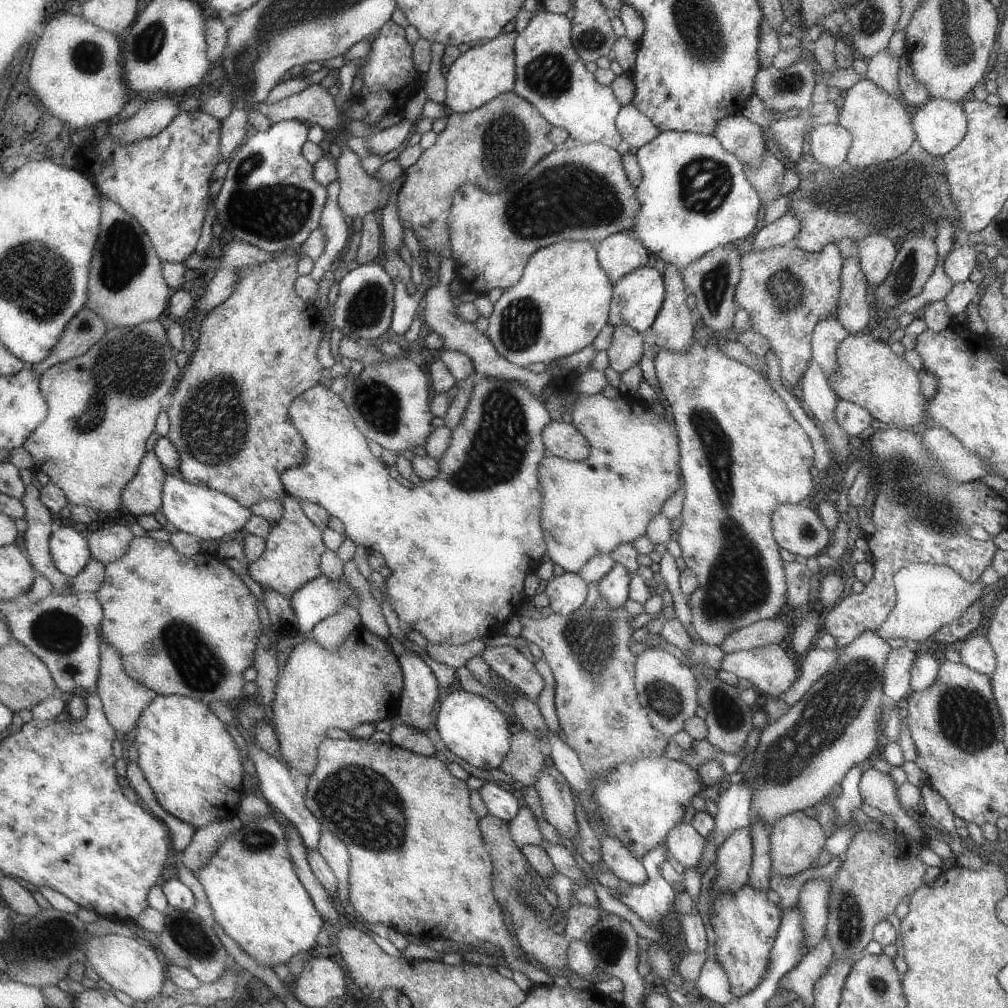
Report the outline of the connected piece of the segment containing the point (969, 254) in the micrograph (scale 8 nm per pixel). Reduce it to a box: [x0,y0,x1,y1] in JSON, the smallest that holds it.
[943,245,981,283]

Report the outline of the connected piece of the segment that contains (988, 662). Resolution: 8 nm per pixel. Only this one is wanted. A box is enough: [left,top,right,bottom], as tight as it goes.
[956,635,995,677]

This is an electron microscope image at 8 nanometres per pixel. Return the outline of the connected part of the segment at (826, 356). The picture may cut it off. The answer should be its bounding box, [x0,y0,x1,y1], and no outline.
[811,315,848,376]

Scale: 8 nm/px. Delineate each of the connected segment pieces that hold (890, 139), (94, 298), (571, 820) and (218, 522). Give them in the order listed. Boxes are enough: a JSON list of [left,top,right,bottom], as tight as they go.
[[838,79,917,167],[87,198,175,326],[534,757,579,840],[163,475,252,541]]

